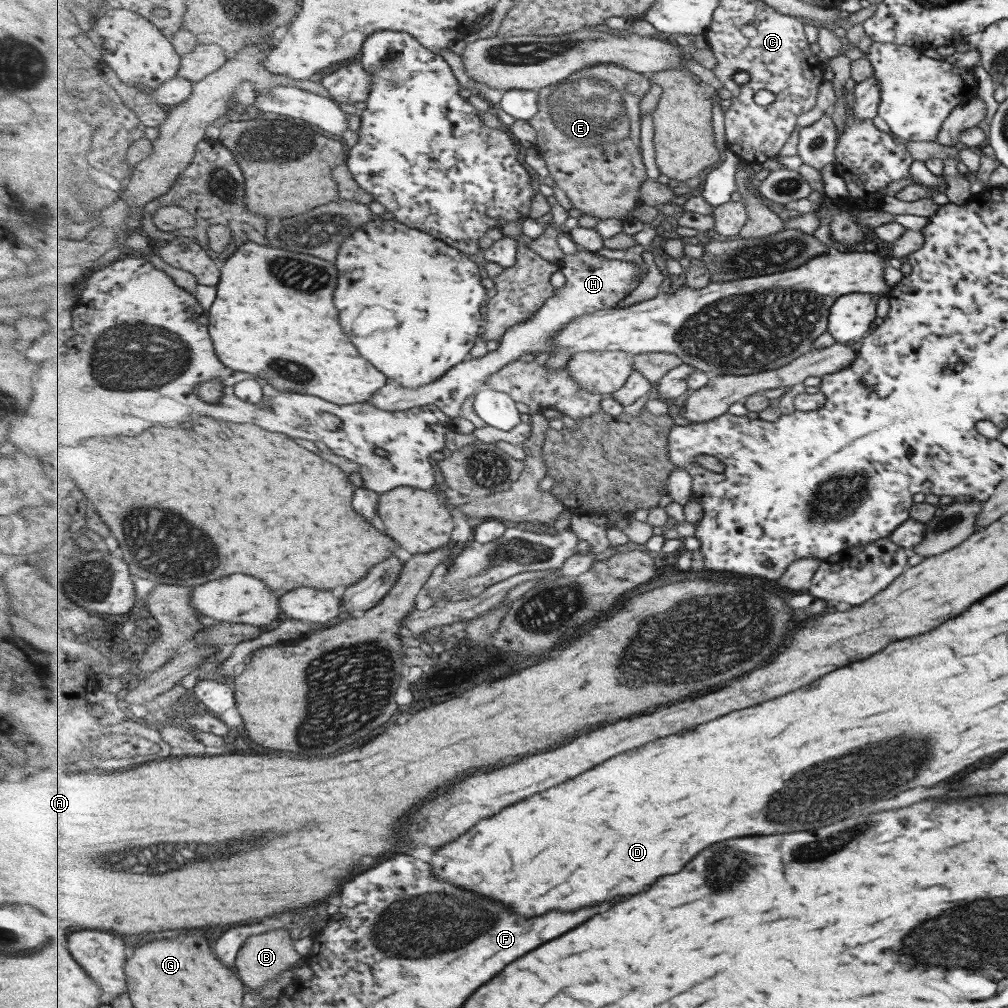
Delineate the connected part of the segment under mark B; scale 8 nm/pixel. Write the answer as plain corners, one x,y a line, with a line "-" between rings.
279,928
279,930
273,930
273,932
251,936
247,940
245,948
241,948
241,951
239,951
236,969
239,976
243,977
243,982
247,984
249,990
258,992
265,987
265,983
277,979
279,975
285,974
287,969
301,963
301,958
304,958
304,956
295,952
295,940
293,940
290,930

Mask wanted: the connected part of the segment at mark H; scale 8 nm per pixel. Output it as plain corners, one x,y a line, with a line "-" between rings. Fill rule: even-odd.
580,247
575,253
567,255
560,265
560,271
567,278
565,285
556,288
555,295
551,296
551,299
547,299
547,303
533,317
507,329
495,351
488,351
486,355
477,359
467,358
447,371
440,379
418,388
404,388
397,383
397,379
390,379
390,382
382,390
379,390
367,404
377,406
386,412
403,412
415,407
435,404
449,417
460,417
463,404
473,394
476,395
479,390
487,387
491,375
495,372
499,372
507,364
521,359
525,354
553,350
555,348
553,338
557,336
559,330
563,330
567,324
581,316
605,309
614,309
625,296
629,296
643,282
639,263
611,259
611,257
597,255
597,252
587,251

